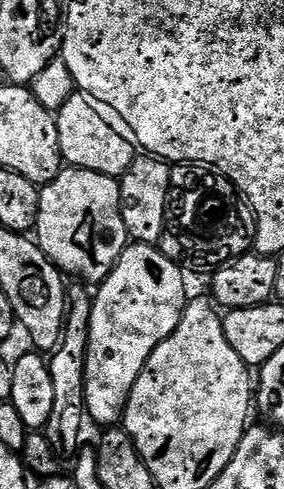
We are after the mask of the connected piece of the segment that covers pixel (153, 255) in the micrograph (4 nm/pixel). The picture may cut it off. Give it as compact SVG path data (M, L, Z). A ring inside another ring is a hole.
M131 243L124 251L122 257L116 262L116 266L108 274L108 278L102 281L97 289L98 297L95 295L92 300L90 309L90 337L88 338L88 346L86 347L86 369L84 370L84 398L86 399L86 415L91 421L102 424L101 426L114 426L119 423L126 415L126 403L132 394L132 386L136 386L136 378L140 378L140 374L144 370L144 366L148 362L148 358L156 350L156 346L160 346L160 342L164 342L176 330L176 326L180 322L182 312L186 309L188 303L188 295L186 296L186 280L182 277L182 272L161 252L161 247L153 244Z

